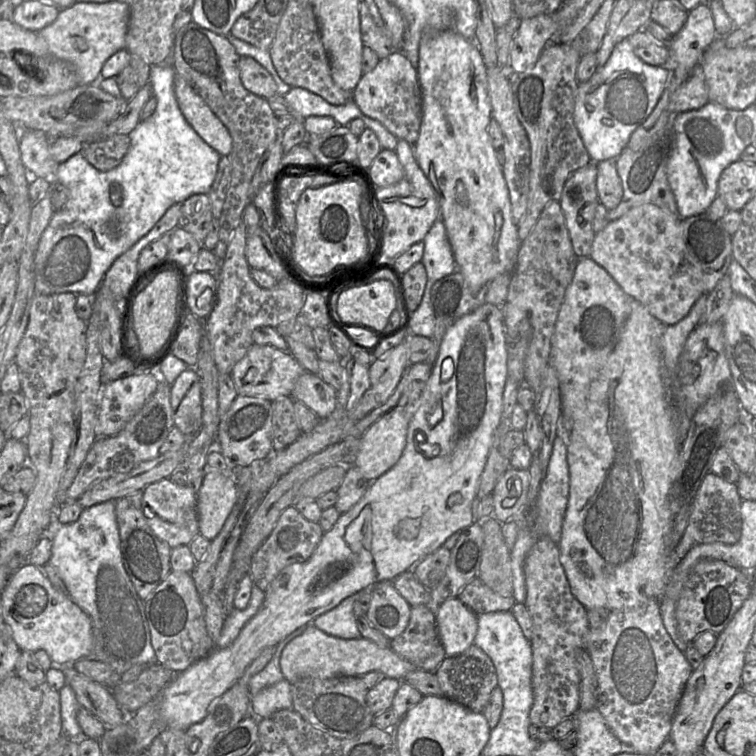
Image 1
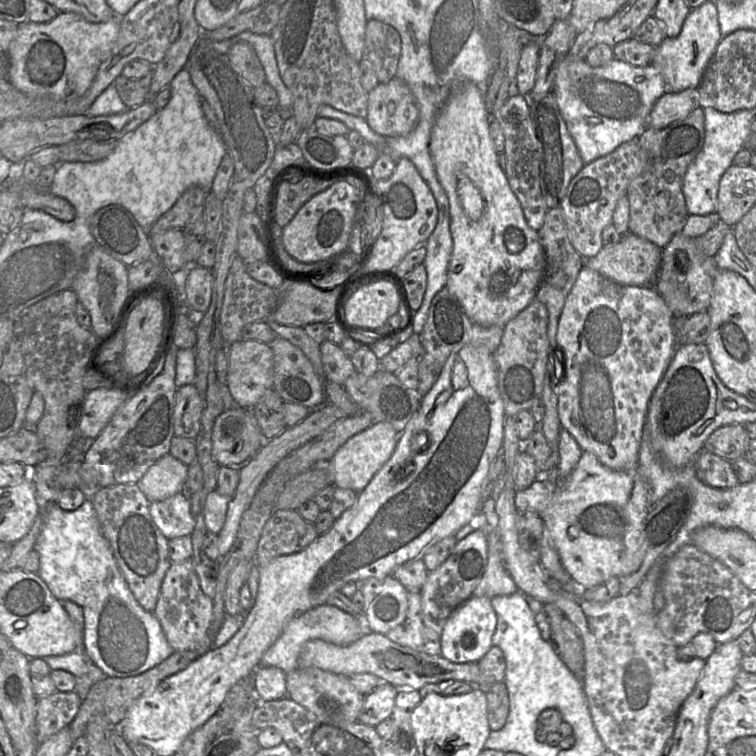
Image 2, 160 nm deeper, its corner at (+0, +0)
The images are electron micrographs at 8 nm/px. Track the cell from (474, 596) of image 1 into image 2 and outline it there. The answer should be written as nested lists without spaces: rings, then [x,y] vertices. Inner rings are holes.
[[[487,531],[488,559],[483,576],[473,596],[511,595],[519,591],[505,562],[504,548],[498,531]]]

